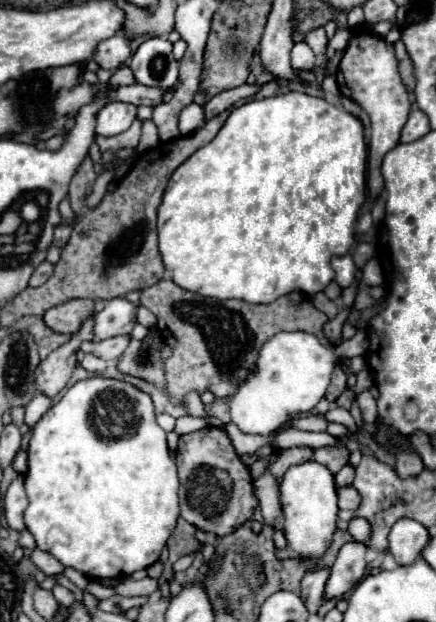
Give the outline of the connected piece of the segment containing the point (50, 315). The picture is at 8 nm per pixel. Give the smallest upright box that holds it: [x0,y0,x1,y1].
[44,300,94,334]

